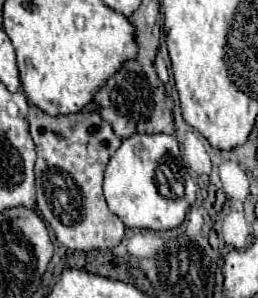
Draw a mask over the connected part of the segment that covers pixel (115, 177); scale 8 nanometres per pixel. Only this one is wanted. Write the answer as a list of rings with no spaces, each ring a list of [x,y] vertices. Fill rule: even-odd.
[[[133,134],[111,156],[107,170],[105,170],[103,194],[109,204],[109,210],[117,214],[127,228],[139,228],[139,230],[177,228],[183,222],[189,206],[195,202],[197,186],[189,174],[185,174],[183,198],[167,200],[159,194],[155,186],[155,172],[161,160],[167,156],[167,152],[171,152],[171,146],[175,146],[175,152],[177,152],[177,140],[169,134]]]

